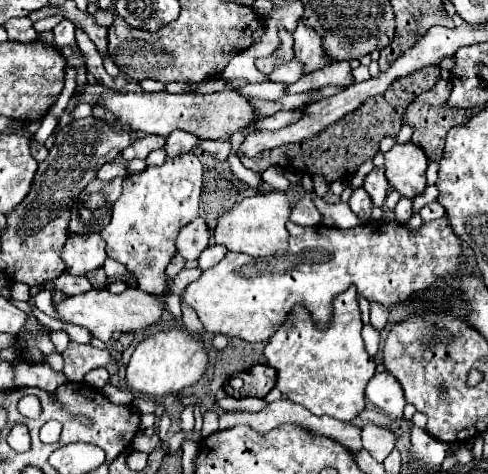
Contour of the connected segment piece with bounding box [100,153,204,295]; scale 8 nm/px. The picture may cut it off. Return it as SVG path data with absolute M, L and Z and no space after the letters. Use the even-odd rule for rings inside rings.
M194 153L166 159L160 167L146 167L142 173L122 181L122 195L112 205L112 219L100 233L106 241L108 257L120 261L138 279L138 289L162 295L166 287L166 267L176 255L176 237L182 225L198 217L204 167Z

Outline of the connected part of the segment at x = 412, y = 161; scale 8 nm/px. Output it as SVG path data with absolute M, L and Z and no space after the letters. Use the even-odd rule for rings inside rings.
M396 143L388 153L384 153L386 159L386 179L388 183L406 199L414 199L416 195L420 195L426 189L426 167L428 167L428 159L424 155L424 151L420 147L416 147L414 143Z

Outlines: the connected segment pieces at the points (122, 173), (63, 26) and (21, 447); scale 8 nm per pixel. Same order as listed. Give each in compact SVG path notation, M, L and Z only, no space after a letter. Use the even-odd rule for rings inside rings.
M116 161L106 163L106 165L102 165L98 169L98 179L114 179L114 177L126 177L126 175L128 175L126 165L116 163Z
M60 21L60 23L52 29L56 45L58 45L58 47L64 47L64 45L74 45L74 41L76 41L74 31L76 31L76 27L74 27L74 23L72 23L72 21Z
M14 425L12 431L10 431L10 435L8 435L8 443L18 453L28 451L30 449L30 435L28 435L26 425Z

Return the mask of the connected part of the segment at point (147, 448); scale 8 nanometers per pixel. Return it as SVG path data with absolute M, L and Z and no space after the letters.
M142 435L142 437L134 437L134 441L132 441L132 449L144 451L144 453L152 453L158 445L160 445L160 437L158 435L152 435L152 437Z

